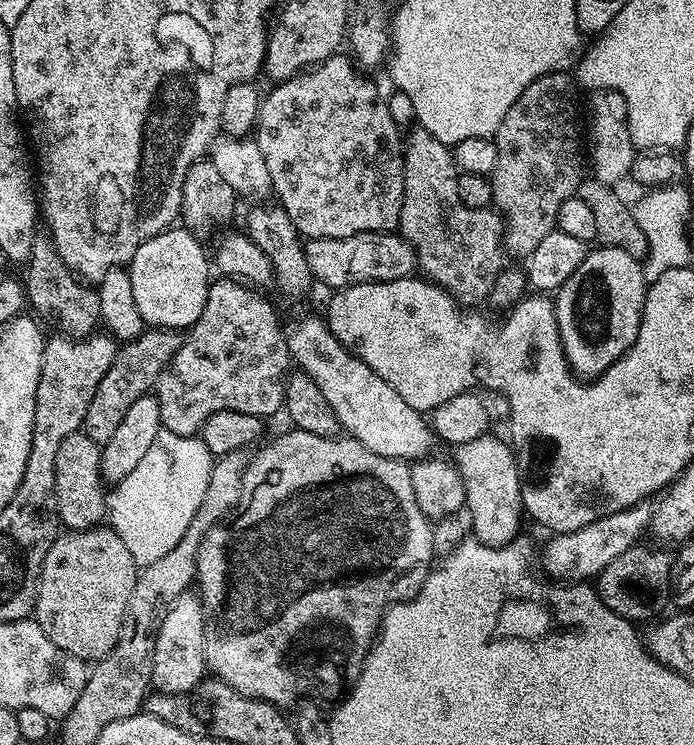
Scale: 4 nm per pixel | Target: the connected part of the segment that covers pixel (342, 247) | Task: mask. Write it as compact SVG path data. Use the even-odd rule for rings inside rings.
M355 232L350 238L309 239L304 253L313 277L328 290L407 280L418 268L414 246L396 232Z

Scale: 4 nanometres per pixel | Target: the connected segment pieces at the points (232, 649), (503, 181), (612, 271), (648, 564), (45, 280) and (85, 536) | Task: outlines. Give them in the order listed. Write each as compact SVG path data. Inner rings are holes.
M299 430L287 431L273 444L266 445L257 456L253 455L249 459L248 469L244 471L240 507L227 522L215 524L200 543L194 584L204 606L204 662L213 677L238 690L238 694L265 700L281 710L288 710L291 704L299 705L304 700L303 696L309 696L309 701L324 706L335 706L358 682L364 662L368 659L376 637L380 635L380 624L388 609L413 600L422 590L434 564L434 524L426 514L422 514L418 498L414 498L414 482L410 482L412 469L405 461L374 454L374 450L366 450L362 442L351 438L340 440L339 435L319 436Z
M568 72L546 74L542 78L530 82L530 86L526 86L526 90L522 90L518 102L514 102L514 106L510 106L510 110L506 110L506 118L502 118L502 122L498 126L494 137L498 146L498 166L494 166L490 177L492 181L492 204L496 211L504 217L503 249L509 257L520 256L520 258L527 258L530 254L534 254L538 242L542 242L542 238L546 238L546 234L550 234L556 228L558 210L562 206L562 202L566 202L566 198L579 193L582 173L580 173L580 132L576 129L576 92L578 93L577 85Z
M596 246L589 251L582 266L566 278L566 282L554 296L556 321L564 347L564 357L572 371L581 378L602 376L616 360L620 360L631 350L640 333L640 323L644 317L644 297L646 281L641 261L635 260L626 250Z
M647 542L635 544L630 550L626 550L626 554L614 558L614 562L610 562L610 566L606 566L606 570L602 570L599 576L595 577L596 593L607 608L614 610L614 614L633 622L648 619L651 621L665 611L664 607L669 607L674 556L667 547L656 547L660 548L651 548Z
M37 234L34 246L30 246L30 258L23 272L22 283L27 303L45 325L53 324L57 333L77 338L93 335L97 331L101 323L100 293L91 283L71 272L66 262L62 262L51 235Z
M111 526L61 531L42 562L34 619L54 646L85 662L101 660L118 642L137 575L138 565Z

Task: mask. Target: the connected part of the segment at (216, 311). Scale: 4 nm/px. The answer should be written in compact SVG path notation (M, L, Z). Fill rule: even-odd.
M220 278L209 287L206 306L202 306L202 314L198 322L187 329L182 346L178 354L168 361L168 367L164 369L154 389L156 401L160 404L160 422L163 431L182 434L183 436L195 436L199 433L201 426L210 418L210 414L218 414L218 410L242 410L242 414L254 414L261 418L269 418L284 407L284 385L290 375L290 357L288 355L288 343L284 337L284 324L276 317L272 304L268 300L259 300L257 293L250 290L249 285L241 284L235 280Z

